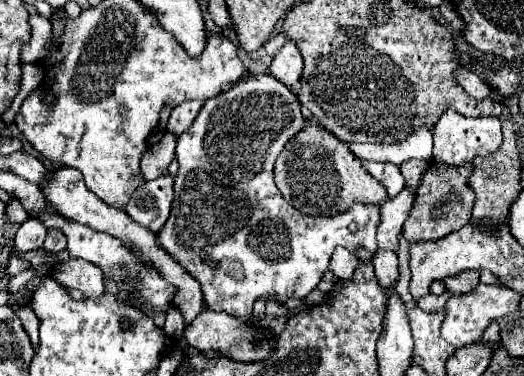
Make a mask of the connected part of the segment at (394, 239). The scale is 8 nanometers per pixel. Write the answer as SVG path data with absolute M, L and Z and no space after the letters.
M403 188L395 198L389 198L385 204L381 204L381 216L377 226L377 250L399 250L401 228L413 208L413 202L415 196L407 188Z

